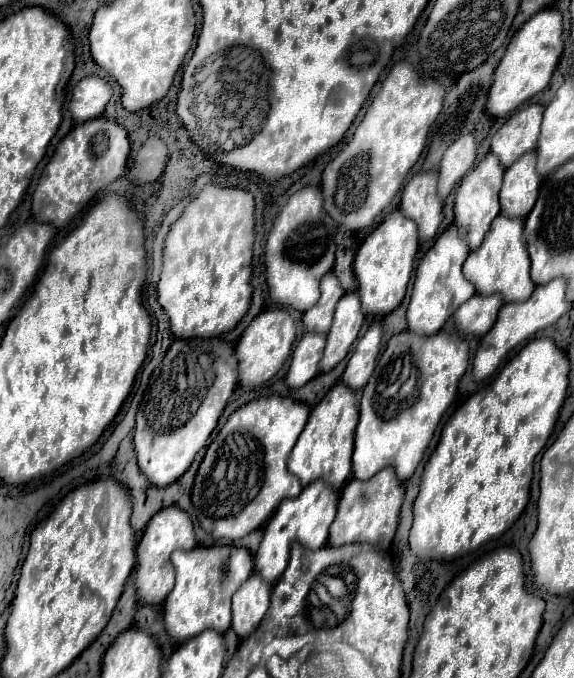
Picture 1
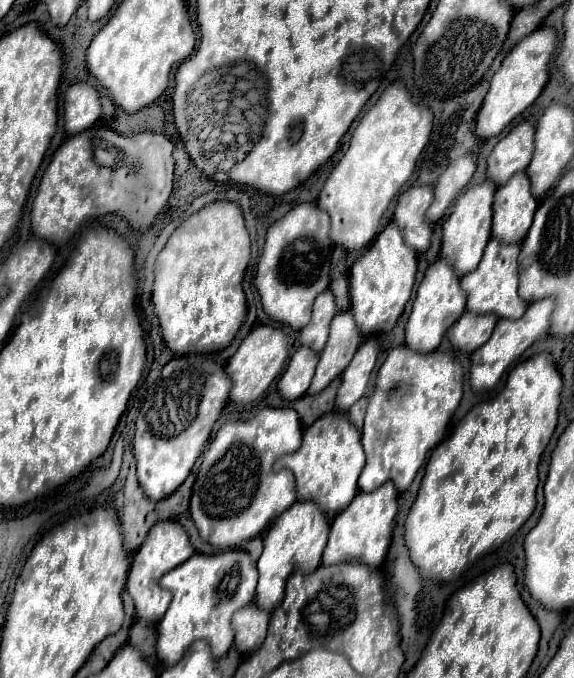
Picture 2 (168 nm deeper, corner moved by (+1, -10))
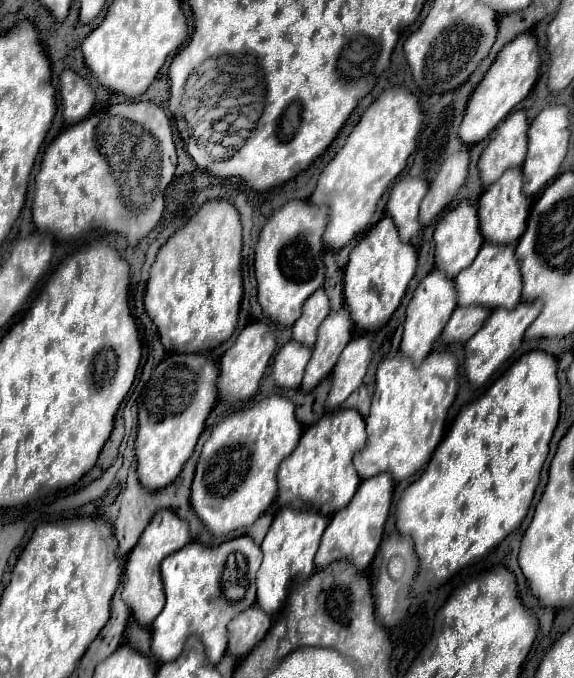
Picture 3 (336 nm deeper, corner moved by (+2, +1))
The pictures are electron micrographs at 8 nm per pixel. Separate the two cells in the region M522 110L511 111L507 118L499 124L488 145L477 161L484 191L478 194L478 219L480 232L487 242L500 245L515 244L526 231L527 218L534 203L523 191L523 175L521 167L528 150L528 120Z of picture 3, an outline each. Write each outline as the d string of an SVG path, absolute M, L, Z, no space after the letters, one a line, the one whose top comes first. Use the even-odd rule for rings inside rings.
M522 110L511 111L499 124L477 161L483 187L499 180L509 168L522 167L528 150L528 120Z
M517 167L509 168L499 180L485 187L483 193L478 194L476 203L479 228L484 240L503 245L515 244L522 237L534 200L524 194L521 167Z

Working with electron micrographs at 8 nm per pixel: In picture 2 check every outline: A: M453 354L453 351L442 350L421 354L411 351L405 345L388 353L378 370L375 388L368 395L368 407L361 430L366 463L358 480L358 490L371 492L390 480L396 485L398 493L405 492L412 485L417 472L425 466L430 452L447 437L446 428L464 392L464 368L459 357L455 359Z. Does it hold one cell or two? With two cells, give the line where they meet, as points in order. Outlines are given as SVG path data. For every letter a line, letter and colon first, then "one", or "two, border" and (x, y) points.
A: one

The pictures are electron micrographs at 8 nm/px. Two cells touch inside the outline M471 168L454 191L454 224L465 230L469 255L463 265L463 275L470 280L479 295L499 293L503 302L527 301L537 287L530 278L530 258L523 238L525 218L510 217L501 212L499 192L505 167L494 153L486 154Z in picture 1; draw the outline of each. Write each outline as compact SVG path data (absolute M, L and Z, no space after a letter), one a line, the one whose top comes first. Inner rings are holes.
M491 152L481 160L476 167L467 172L467 175L459 182L454 191L454 224L467 232L466 241L469 250L478 249L482 245L486 232L490 230L492 221L501 212L499 192L503 185L505 167L502 167L497 155Z
M500 212L492 221L490 230L486 232L482 245L478 249L470 250L469 255L463 265L463 275L470 280L479 295L492 295L499 293L503 302L513 303L527 301L532 295L534 288L537 287L530 278L530 258L523 238L525 218L510 217Z

